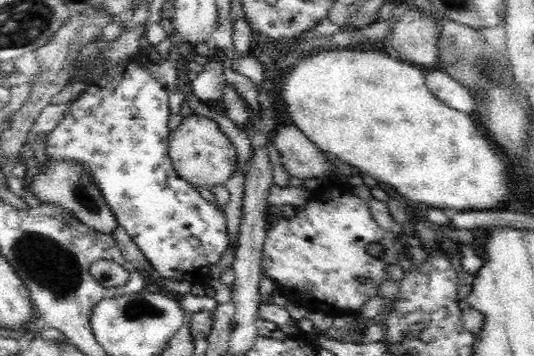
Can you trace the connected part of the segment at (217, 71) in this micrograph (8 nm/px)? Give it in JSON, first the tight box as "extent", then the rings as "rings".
{"extent":[191,59,226,103],"rings":[[[211,59],[205,63],[203,70],[191,82],[192,93],[204,103],[217,103],[223,97],[226,79],[224,76],[223,60]]]}

